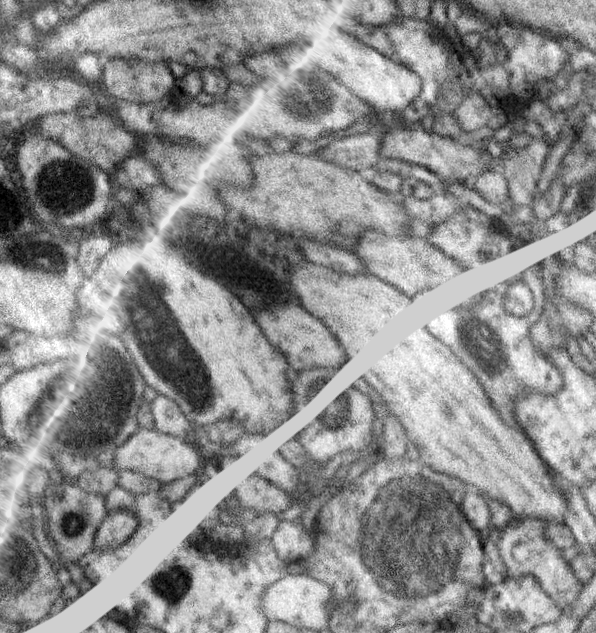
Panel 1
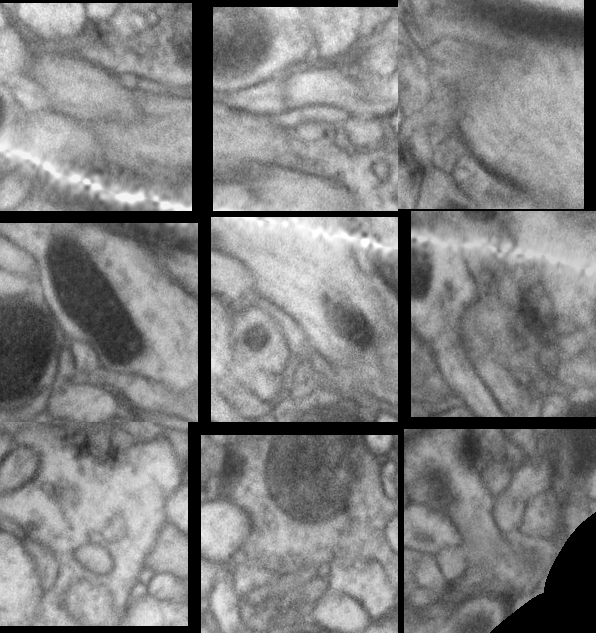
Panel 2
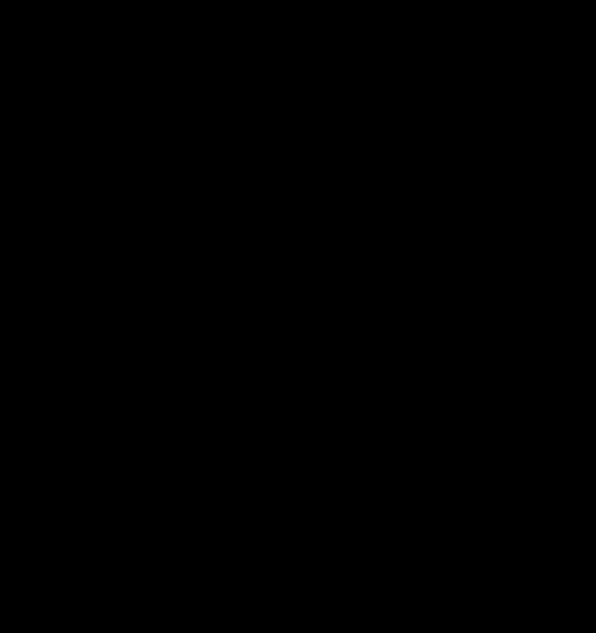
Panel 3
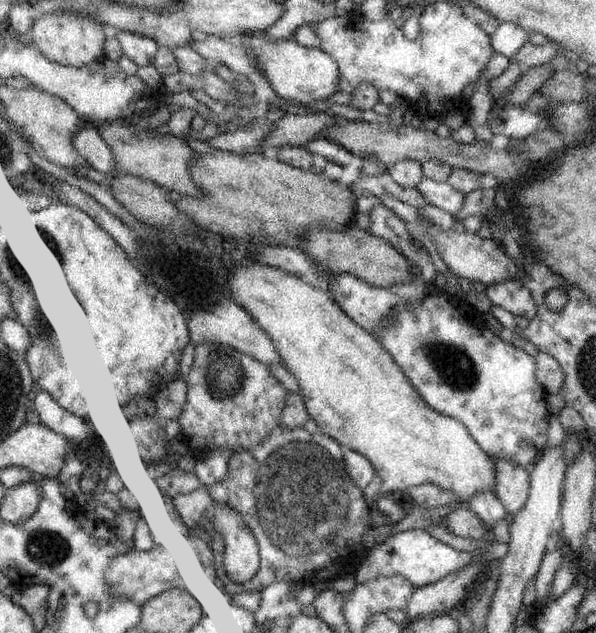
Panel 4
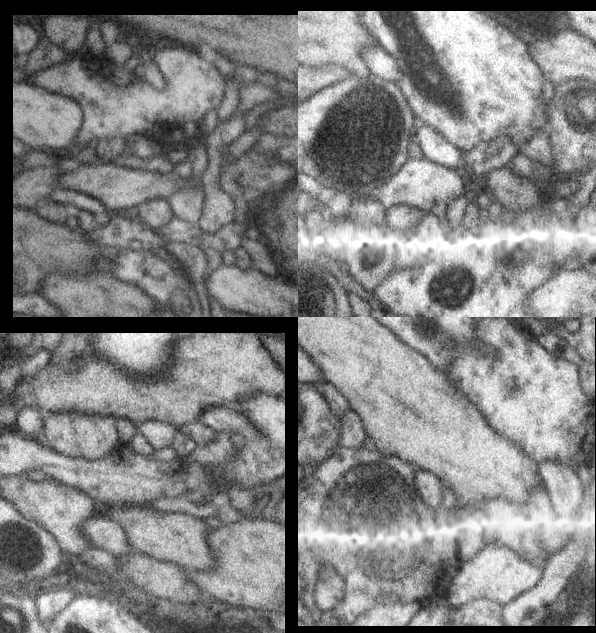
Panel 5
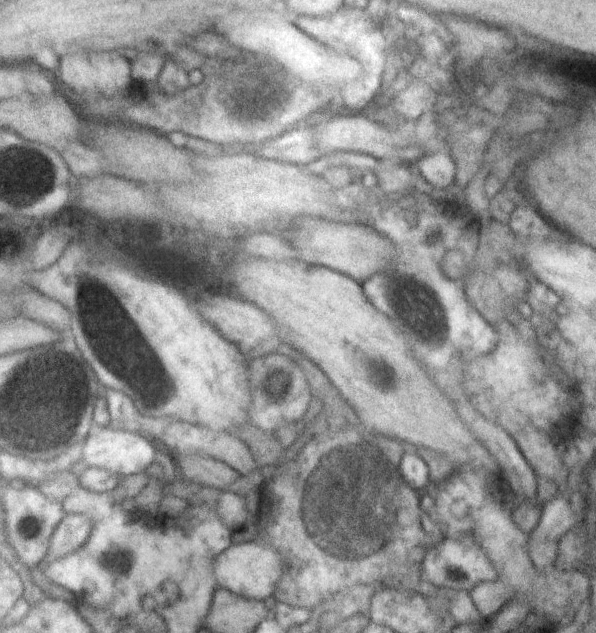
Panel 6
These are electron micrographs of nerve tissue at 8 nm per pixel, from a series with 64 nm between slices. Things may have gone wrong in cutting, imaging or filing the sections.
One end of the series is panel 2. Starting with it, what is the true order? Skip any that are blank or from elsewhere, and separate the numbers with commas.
2, 6, 1, 5, 4

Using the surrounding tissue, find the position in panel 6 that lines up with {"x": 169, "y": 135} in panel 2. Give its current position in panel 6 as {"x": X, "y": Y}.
{"x": 218, "y": 192}

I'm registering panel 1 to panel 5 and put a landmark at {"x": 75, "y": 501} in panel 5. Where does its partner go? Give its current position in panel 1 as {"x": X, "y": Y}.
{"x": 124, "y": 141}

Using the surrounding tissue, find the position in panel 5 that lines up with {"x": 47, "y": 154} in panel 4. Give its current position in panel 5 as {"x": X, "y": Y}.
{"x": 68, "y": 545}

